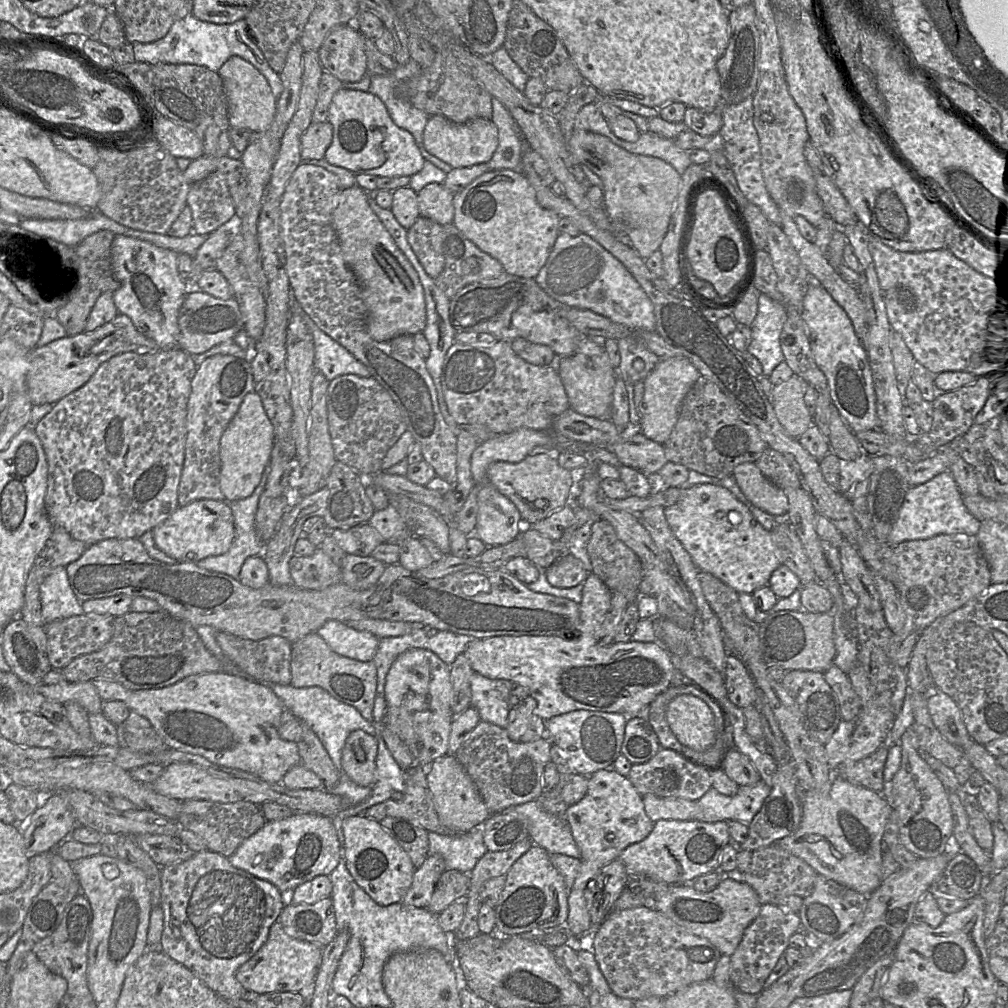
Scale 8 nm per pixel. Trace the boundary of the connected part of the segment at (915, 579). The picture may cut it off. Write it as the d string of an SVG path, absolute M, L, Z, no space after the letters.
M963 533L940 534L928 539L903 541L893 547L893 553L898 572L895 587L905 613L905 623L902 629L891 638L888 656L895 664L905 668L918 637L926 627L938 617L957 610L972 598L980 595L992 582L988 563L976 536Z

